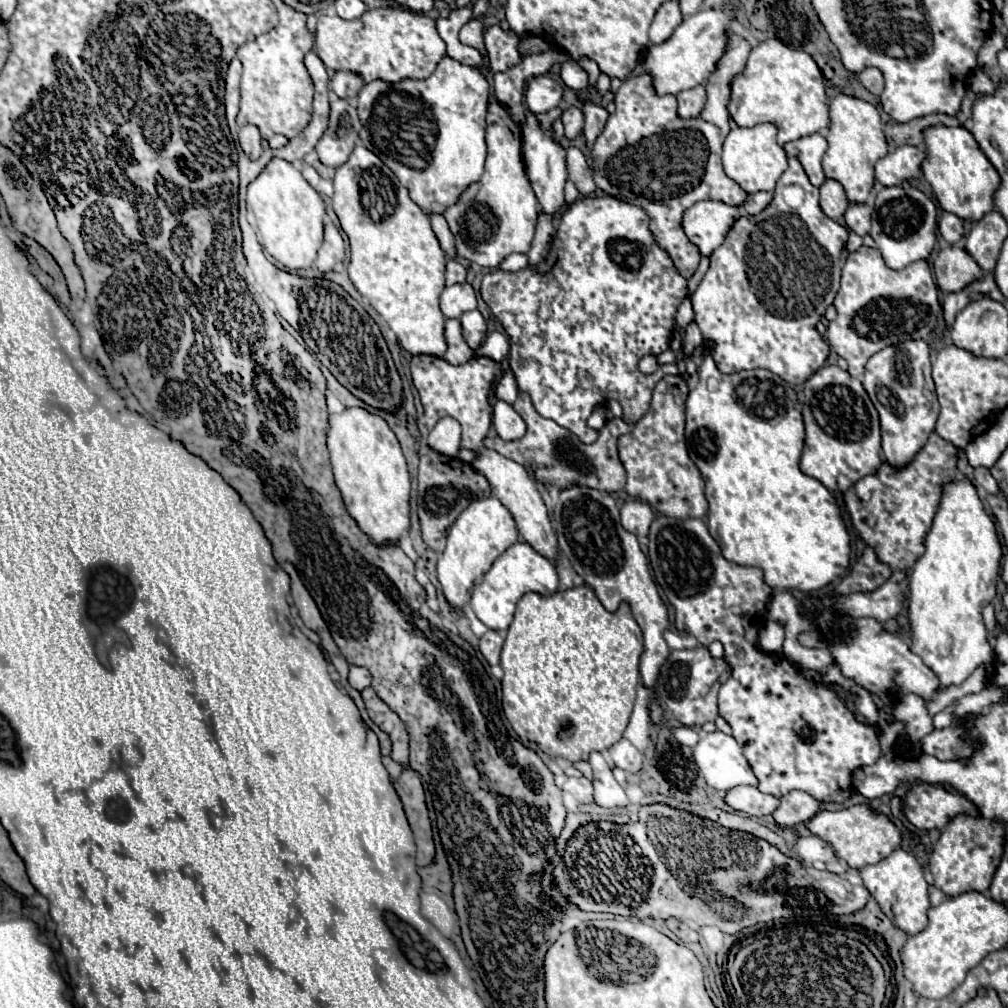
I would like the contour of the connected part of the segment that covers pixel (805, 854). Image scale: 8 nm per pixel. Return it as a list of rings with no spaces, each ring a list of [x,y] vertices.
[[[807,836],[807,838],[797,838],[795,842],[795,852],[799,854],[799,858],[805,862],[805,864],[811,864],[811,862],[833,862],[835,858],[835,852],[833,848],[819,840],[817,836]]]

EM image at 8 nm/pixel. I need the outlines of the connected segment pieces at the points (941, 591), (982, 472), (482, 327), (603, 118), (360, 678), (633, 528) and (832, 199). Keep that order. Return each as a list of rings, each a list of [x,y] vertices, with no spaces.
[[[963,478],[951,484],[945,484],[939,510],[935,514],[933,526],[925,536],[925,554],[915,562],[911,580],[909,580],[909,628],[911,628],[911,652],[923,658],[923,662],[939,678],[939,692],[947,686],[963,684],[979,666],[985,666],[985,684],[993,680],[995,670],[995,652],[987,640],[987,628],[983,624],[983,606],[989,604],[995,596],[1001,544],[997,540],[995,524],[985,512],[983,502],[975,486]]]
[[[983,466],[975,468],[975,484],[977,484],[979,488],[983,488],[985,492],[989,492],[989,494],[999,492],[999,486],[997,486],[995,478],[993,478],[991,472],[989,472],[987,468],[983,468]]]
[[[479,310],[465,312],[461,316],[461,326],[463,326],[463,338],[465,338],[465,342],[469,344],[471,350],[477,350],[483,344],[485,334],[487,334],[487,322],[481,316],[481,312]]]
[[[585,100],[583,102],[583,114],[585,114],[585,128],[583,128],[583,138],[585,138],[585,144],[591,148],[597,140],[597,136],[603,132],[605,124],[607,124],[607,110],[593,104],[591,100]]]
[[[351,666],[349,670],[349,684],[353,688],[357,688],[359,692],[371,686],[371,674],[367,668],[359,668],[359,666]]]
[[[627,500],[621,508],[621,524],[627,532],[635,536],[647,536],[649,526],[653,522],[653,510],[647,502]]]
[[[825,180],[825,184],[819,190],[821,190],[821,210],[823,210],[823,214],[827,218],[835,220],[835,222],[843,220],[843,214],[849,208],[849,200],[845,196],[843,186],[835,180]]]

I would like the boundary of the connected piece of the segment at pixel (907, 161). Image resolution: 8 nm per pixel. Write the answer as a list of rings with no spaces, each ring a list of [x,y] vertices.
[[[901,146],[875,164],[875,178],[883,186],[899,186],[903,180],[919,178],[925,152],[915,146]]]

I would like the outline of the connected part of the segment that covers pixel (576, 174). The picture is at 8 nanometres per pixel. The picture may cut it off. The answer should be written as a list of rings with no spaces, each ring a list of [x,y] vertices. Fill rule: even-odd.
[[[567,148],[567,174],[569,174],[569,180],[581,192],[581,196],[589,196],[595,192],[591,168],[587,166],[585,156],[581,154],[579,148]]]

